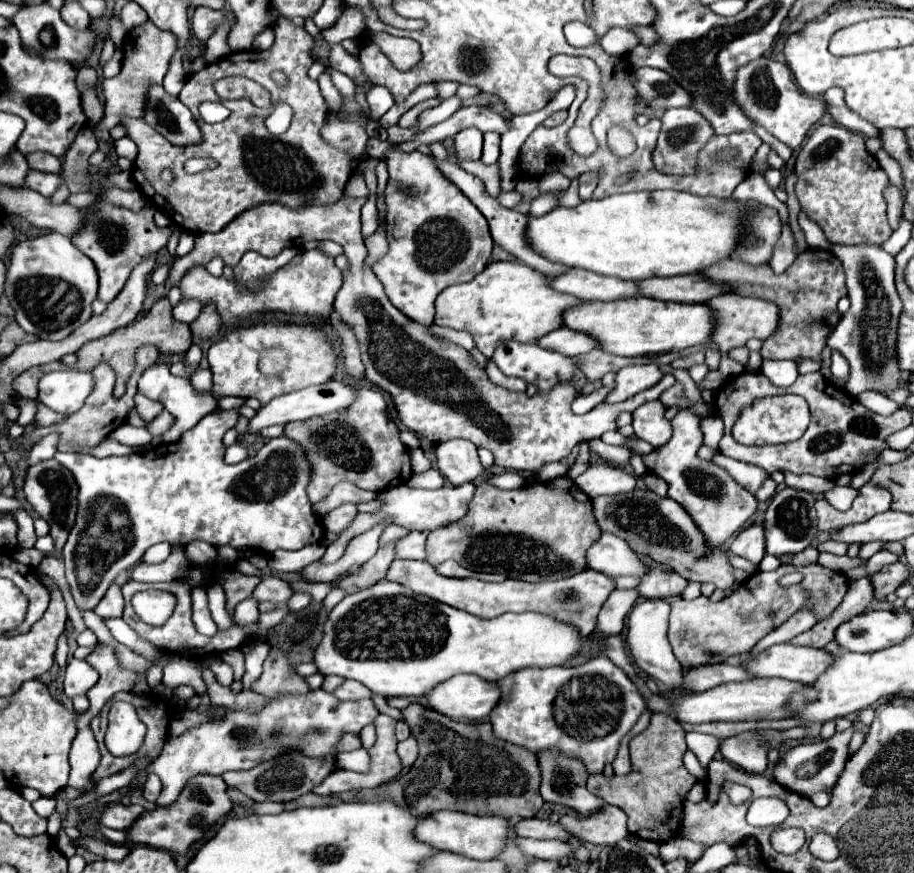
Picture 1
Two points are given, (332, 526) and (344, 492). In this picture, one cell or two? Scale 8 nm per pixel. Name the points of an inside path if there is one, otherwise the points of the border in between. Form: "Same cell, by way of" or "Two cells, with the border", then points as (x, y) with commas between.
Two cells, with the border (320, 518), (323, 517), (323, 515), (326, 515), (328, 512), (331, 512), (334, 508), (340, 507), (342, 504), (352, 503), (356, 505)

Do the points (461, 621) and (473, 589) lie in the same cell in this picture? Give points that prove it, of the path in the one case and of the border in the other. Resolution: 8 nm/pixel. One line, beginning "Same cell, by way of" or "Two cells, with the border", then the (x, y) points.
Two cells, with the border (429, 596), (434, 600), (439, 600), (444, 604), (448, 604), (448, 606), (452, 606), (452, 608), (465, 610), (480, 618), (492, 619), (507, 613)

